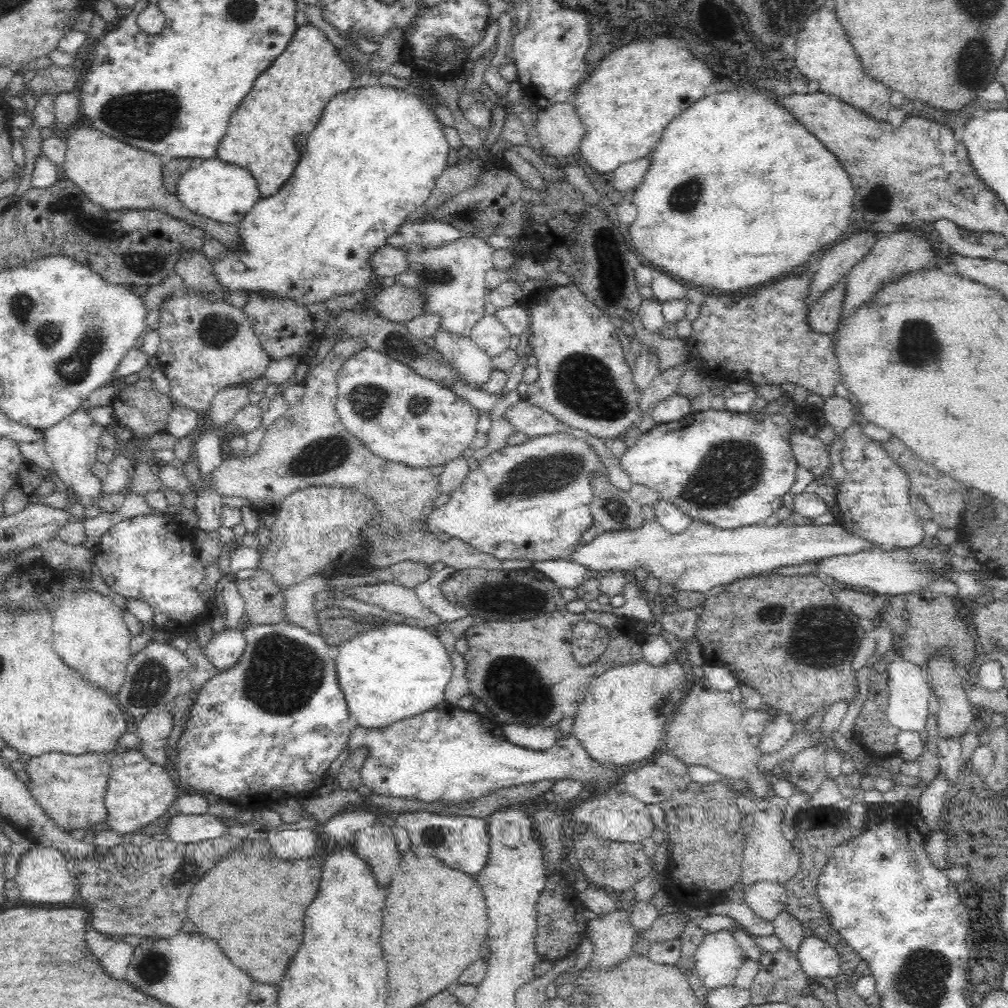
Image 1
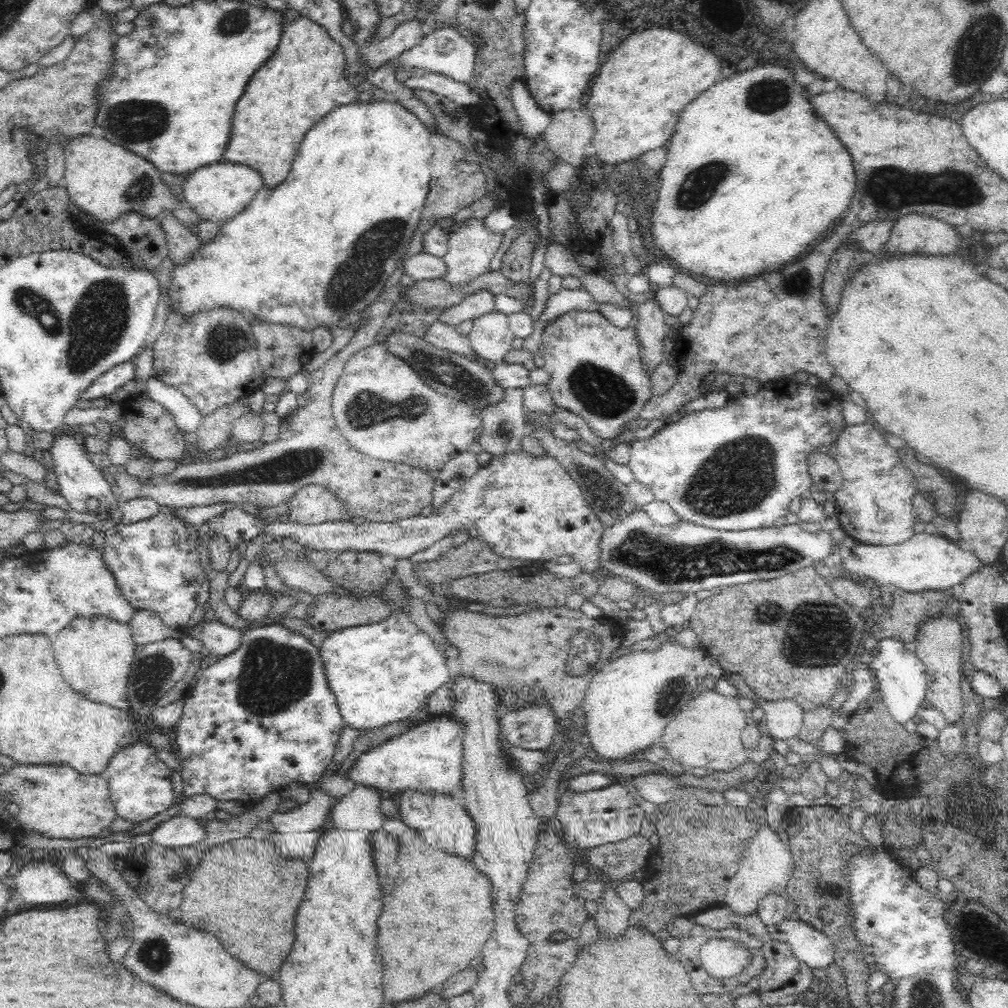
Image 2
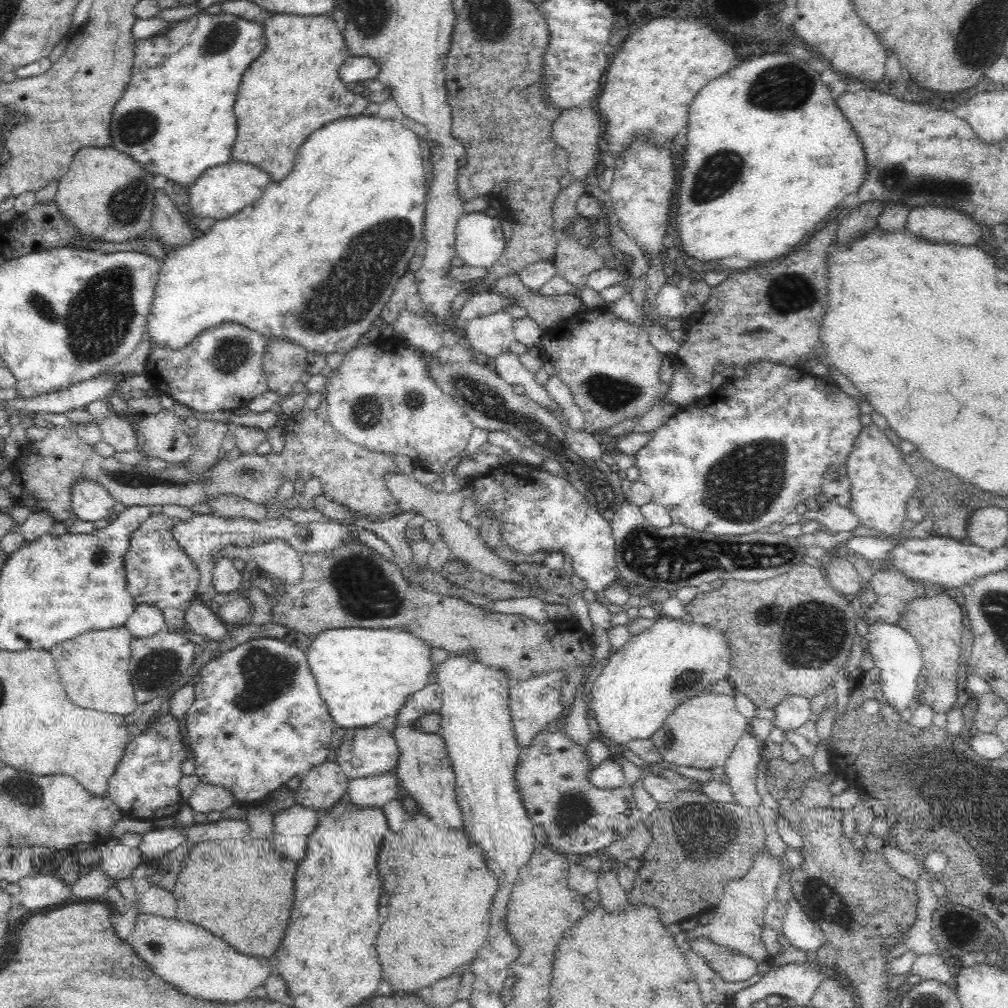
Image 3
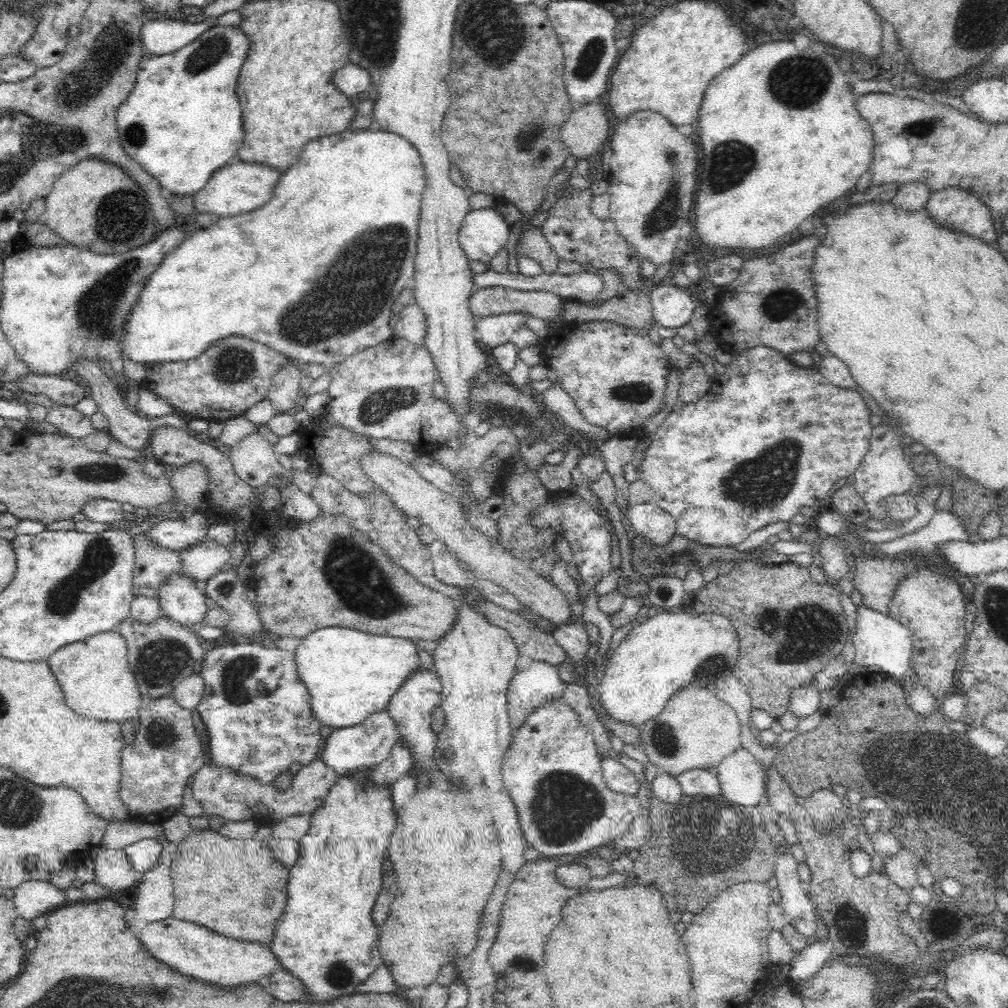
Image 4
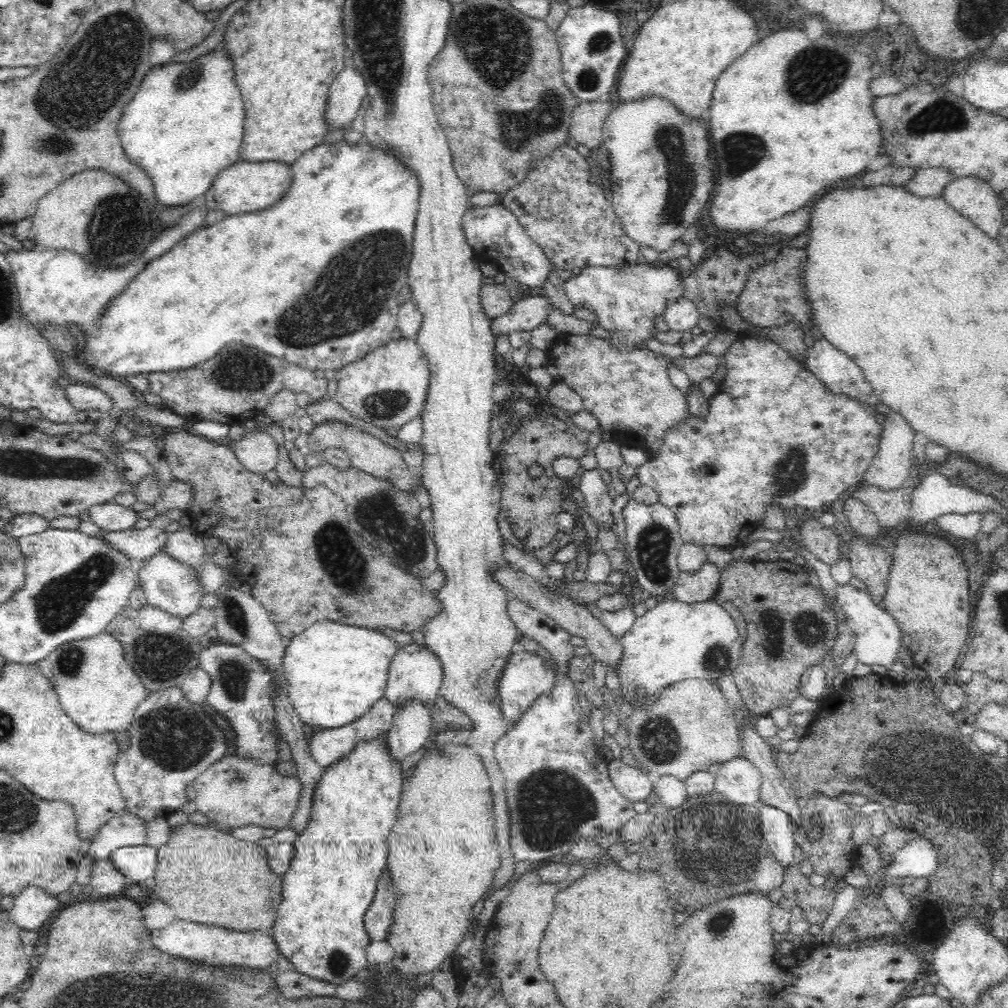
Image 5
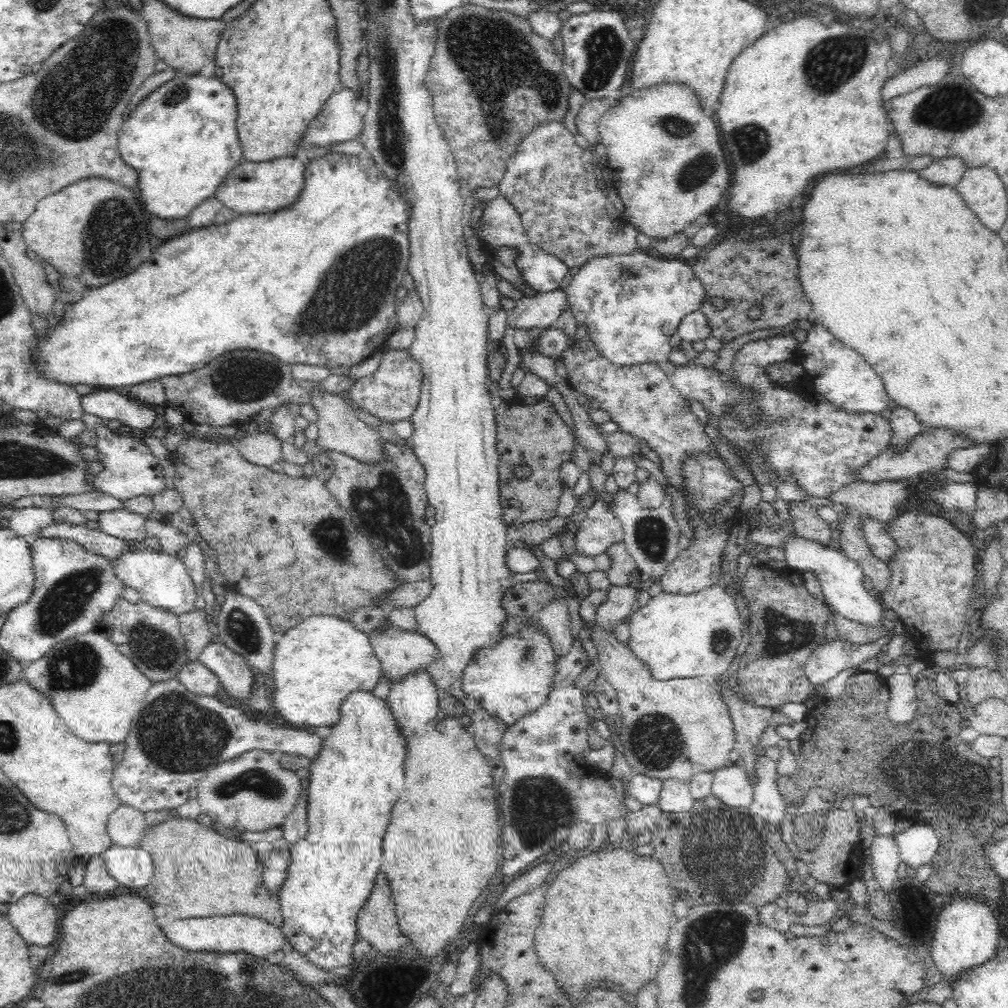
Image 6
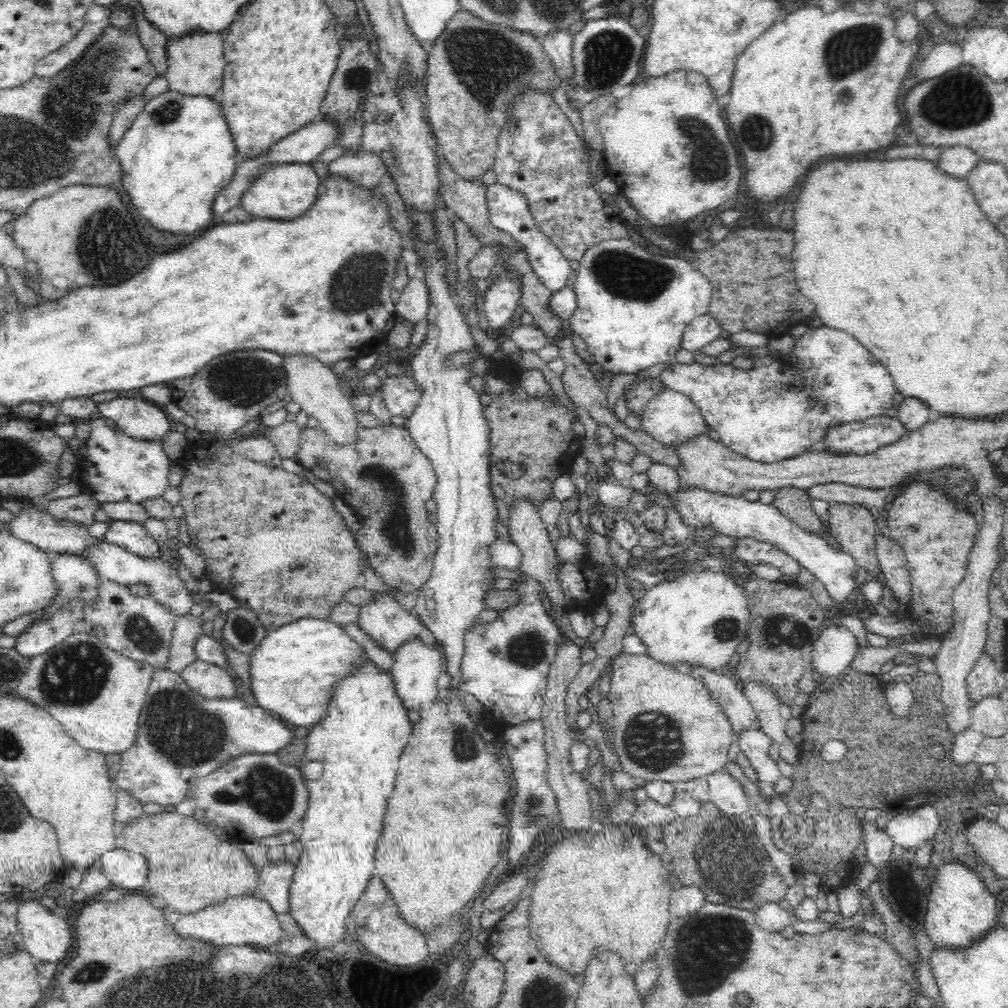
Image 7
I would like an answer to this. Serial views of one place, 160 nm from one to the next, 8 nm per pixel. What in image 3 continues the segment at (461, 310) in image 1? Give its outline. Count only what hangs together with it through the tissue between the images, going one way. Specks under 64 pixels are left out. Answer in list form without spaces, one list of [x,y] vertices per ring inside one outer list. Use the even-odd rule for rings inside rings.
[[[477,211],[463,213],[455,230],[456,256],[464,265],[489,269],[505,248],[506,238],[497,217]]]

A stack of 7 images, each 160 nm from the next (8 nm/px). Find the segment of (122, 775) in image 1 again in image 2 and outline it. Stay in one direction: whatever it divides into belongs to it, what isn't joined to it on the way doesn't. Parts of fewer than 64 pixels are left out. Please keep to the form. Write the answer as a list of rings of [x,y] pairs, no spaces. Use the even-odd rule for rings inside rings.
[[[134,742],[112,754],[106,770],[102,773],[107,777],[116,816],[129,821],[132,826],[168,810],[177,792],[172,788],[170,768],[156,757],[150,744],[144,742]]]

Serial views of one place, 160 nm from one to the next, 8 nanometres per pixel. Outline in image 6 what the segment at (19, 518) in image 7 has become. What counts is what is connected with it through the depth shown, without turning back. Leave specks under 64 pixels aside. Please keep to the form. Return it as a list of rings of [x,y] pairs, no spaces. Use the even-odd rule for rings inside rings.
[[[53,523],[48,528],[42,529],[39,536],[44,538],[71,538],[80,543],[86,550],[92,554],[101,554],[114,561],[125,552],[140,550],[145,547],[144,542],[135,542],[135,540],[124,540],[106,534],[100,529],[88,529],[85,525],[71,526],[70,524]]]

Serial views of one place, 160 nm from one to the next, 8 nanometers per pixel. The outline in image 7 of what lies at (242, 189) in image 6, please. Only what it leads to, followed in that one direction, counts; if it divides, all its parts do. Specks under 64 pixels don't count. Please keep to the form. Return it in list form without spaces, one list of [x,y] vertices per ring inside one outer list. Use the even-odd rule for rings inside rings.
[[[280,162],[266,164],[260,175],[254,176],[240,194],[239,204],[252,217],[276,220],[292,220],[304,214],[308,206],[316,201],[319,177],[312,169],[311,163]]]

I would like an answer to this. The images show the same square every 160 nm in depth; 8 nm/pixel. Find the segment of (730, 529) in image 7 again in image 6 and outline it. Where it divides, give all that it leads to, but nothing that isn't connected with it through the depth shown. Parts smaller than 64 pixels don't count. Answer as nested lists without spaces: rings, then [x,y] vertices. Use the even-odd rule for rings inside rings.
[[[802,537],[786,538],[785,561],[787,567],[799,571],[814,572],[816,574],[825,600],[844,618],[858,622],[864,627],[884,627],[883,607],[879,596],[863,584],[863,572],[854,561],[842,551],[836,551],[816,542],[802,539]]]

